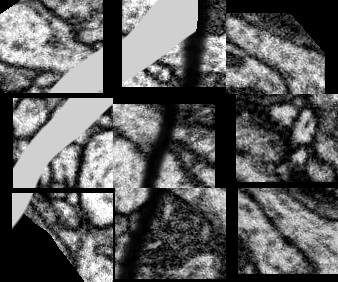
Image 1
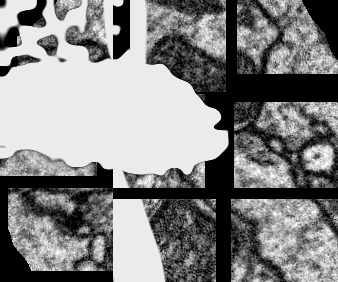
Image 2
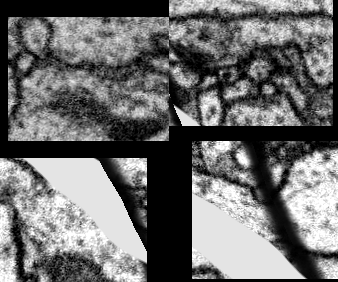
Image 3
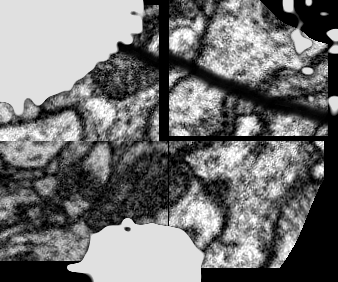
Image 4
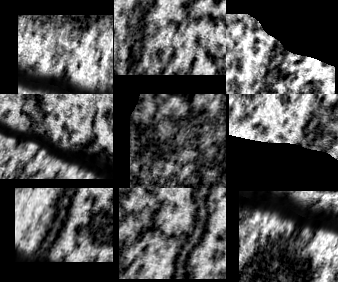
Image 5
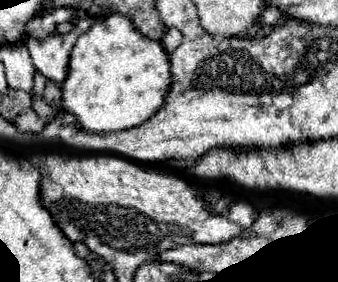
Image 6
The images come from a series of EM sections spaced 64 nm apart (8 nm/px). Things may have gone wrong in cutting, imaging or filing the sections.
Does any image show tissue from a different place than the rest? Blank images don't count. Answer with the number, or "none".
5

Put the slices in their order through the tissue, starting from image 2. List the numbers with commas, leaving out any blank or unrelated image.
2, 4, 1, 6, 3

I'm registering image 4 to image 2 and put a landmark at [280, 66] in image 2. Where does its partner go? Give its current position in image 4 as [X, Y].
[214, 190]

